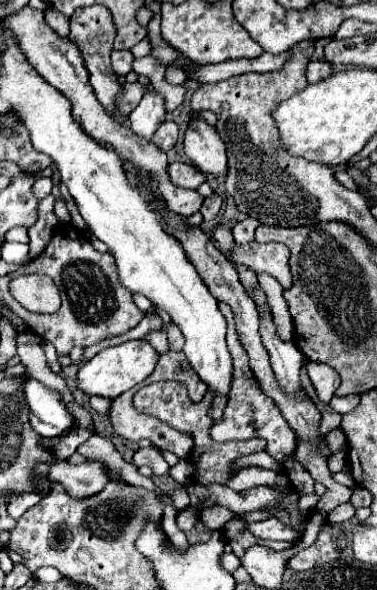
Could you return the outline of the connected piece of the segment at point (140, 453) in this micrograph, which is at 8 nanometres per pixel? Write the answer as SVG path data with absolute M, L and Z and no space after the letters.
M138 449L134 453L134 459L132 459L134 467L150 467L154 471L154 475L166 475L170 471L170 465L164 461L162 453L158 449Z

